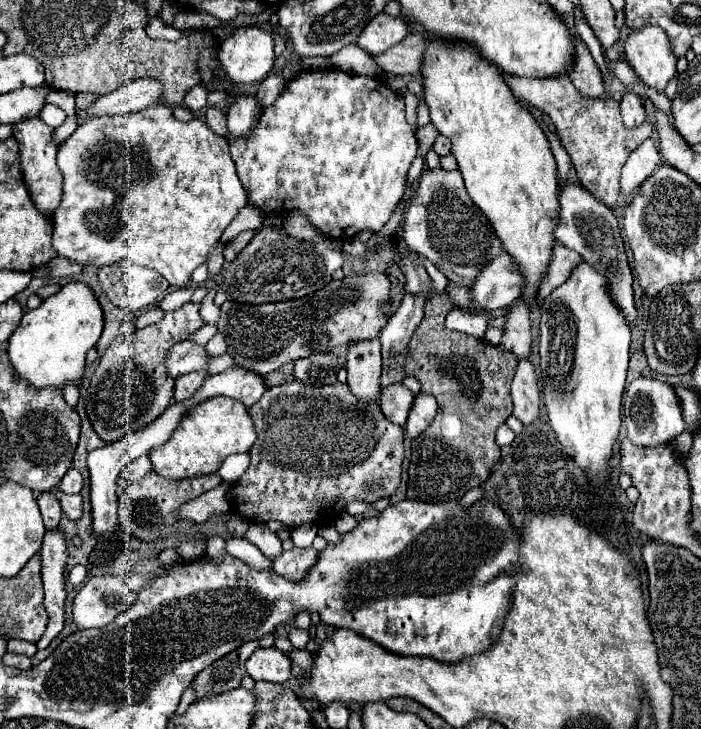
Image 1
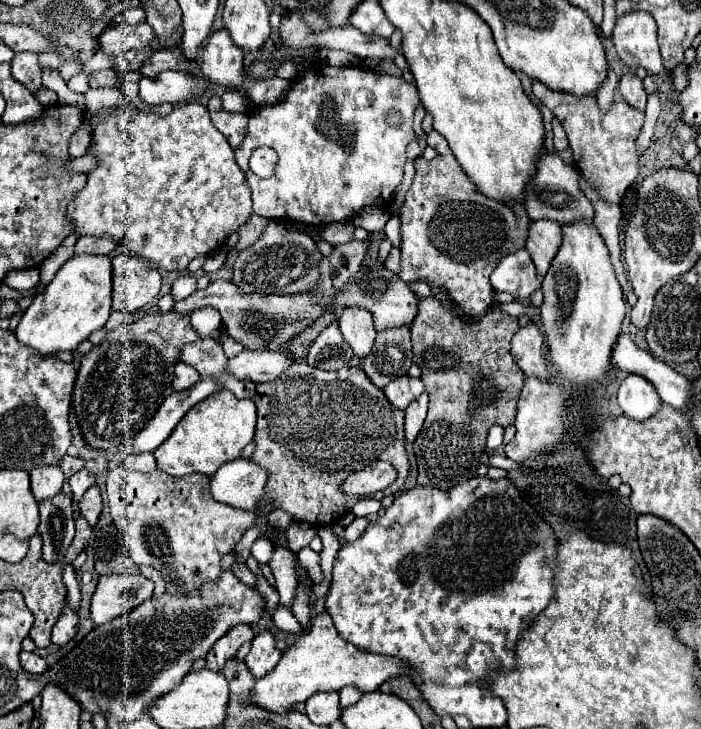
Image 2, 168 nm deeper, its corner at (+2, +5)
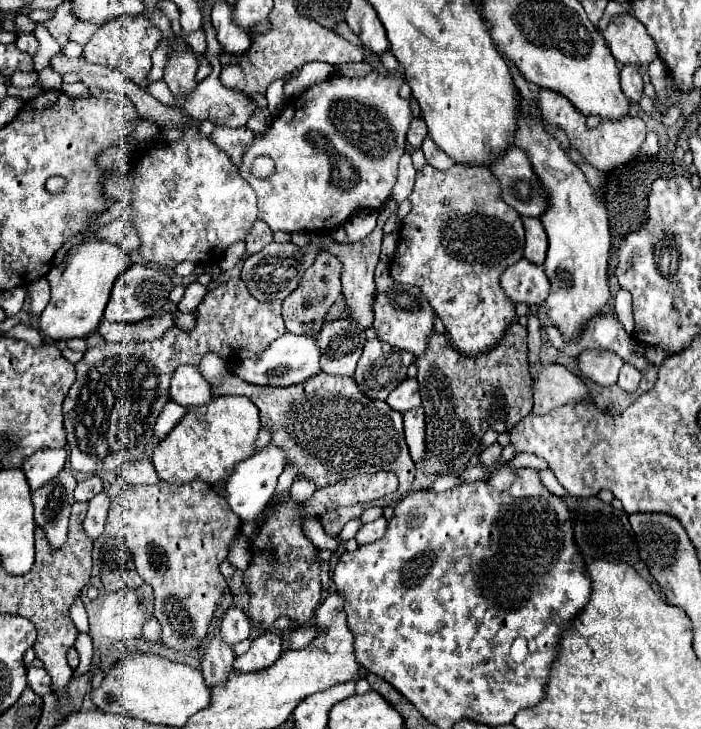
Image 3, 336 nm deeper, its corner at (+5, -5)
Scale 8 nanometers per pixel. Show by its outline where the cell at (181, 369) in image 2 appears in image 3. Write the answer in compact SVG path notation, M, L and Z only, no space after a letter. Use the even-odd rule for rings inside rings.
M179 366L171 378L171 388L169 388L171 400L189 408L189 406L199 406L207 404L213 394L207 384L207 380L199 374L195 366Z

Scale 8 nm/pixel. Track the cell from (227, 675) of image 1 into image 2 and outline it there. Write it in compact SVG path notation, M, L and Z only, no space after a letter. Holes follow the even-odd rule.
M238 624L238 626L232 626L212 648L210 648L210 652L208 652L208 656L206 656L206 668L210 668L210 670L222 670L222 664L226 662L226 660L230 660L234 654L236 654L236 650L244 644L244 642L250 642L254 638L254 634L252 634L252 628L248 626L248 624Z

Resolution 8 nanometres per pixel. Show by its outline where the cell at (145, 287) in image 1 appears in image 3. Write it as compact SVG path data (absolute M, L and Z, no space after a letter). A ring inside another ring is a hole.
M129 264L129 268L121 272L121 276L117 278L117 282L113 286L109 304L105 308L105 320L109 320L109 322L139 322L139 320L151 318L163 310L171 290L173 290L173 284L165 270L153 268L153 266L143 266L143 264Z

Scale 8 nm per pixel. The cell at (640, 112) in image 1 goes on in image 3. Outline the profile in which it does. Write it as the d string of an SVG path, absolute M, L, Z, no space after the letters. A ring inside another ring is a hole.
M635 64L621 68L621 90L631 104L639 104L643 98L643 80Z

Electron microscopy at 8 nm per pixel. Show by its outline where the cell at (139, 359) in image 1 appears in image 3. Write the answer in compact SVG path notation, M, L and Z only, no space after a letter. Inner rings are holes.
M233 278L215 290L207 292L197 308L197 326L191 332L185 332L177 326L167 330L161 338L151 342L129 342L129 344L99 344L89 348L85 356L77 362L77 380L71 386L65 402L65 430L67 430L67 446L69 446L69 462L75 472L93 474L97 470L113 470L127 462L141 460L145 456L147 446L153 442L153 426L169 402L169 382L173 372L181 364L197 366L199 360L211 350L226 361L245 360L259 356L273 340L285 334L285 324L281 318L281 302L259 302L255 300L241 278Z

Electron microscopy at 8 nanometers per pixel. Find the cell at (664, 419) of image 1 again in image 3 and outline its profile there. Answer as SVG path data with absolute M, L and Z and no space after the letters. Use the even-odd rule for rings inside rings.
M627 364L627 366L623 366L617 384L619 384L625 392L635 392L635 390L639 388L639 380L641 380L641 372L639 372L635 366Z

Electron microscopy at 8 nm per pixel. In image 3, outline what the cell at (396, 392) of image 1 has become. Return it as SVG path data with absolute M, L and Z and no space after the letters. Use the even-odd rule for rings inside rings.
M405 380L401 382L387 398L387 404L397 410L397 412L407 412L411 408L421 406L421 398L419 398L419 388L417 388L417 380Z

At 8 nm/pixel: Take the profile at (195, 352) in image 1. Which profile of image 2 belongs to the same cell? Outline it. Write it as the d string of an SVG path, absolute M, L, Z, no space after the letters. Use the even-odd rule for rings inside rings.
M210 338L188 344L180 360L194 366L202 378L218 380L222 388L234 392L238 398L252 398L256 402L258 426L252 460L268 468L270 474L258 510L268 508L272 502L274 508L290 512L294 520L306 520L314 526L340 522L358 502L358 498L340 492L342 480L346 480L350 472L362 470L376 460L386 460L398 470L396 484L386 488L383 496L404 488L410 470L404 448L404 412L394 408L380 388L374 388L360 366L326 372L300 360L278 380L262 386L262 394L258 394L254 382L238 380L226 372L228 358L218 340Z

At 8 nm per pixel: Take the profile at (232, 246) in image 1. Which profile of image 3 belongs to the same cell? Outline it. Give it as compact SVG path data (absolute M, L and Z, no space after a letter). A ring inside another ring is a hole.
M257 220L257 222L253 224L253 228L249 230L247 238L245 238L245 252L247 252L247 254L255 254L255 252L263 250L271 240L273 240L271 228L269 228L265 222Z

